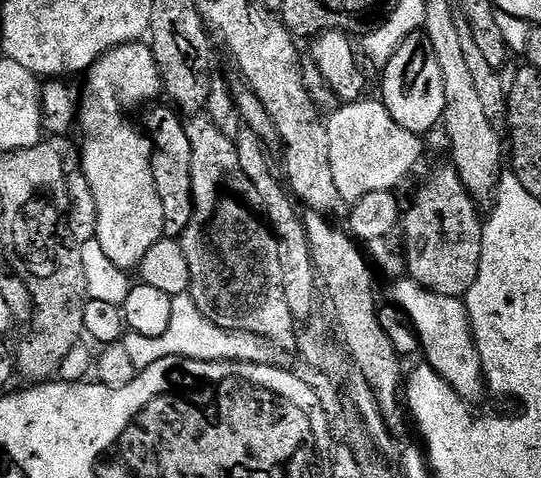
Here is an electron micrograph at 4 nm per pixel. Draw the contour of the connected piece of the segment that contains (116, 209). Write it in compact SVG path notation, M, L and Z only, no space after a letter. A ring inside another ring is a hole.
M148 43L111 49L92 64L84 79L84 93L82 89L78 97L78 129L85 133L85 145L80 149L78 169L86 183L90 183L98 211L94 239L102 243L102 251L106 251L114 267L132 271L146 251L164 237L164 220L162 201L158 199L152 175L154 146L143 132L136 130L128 113L151 106L155 102L152 100L164 93L164 81Z

